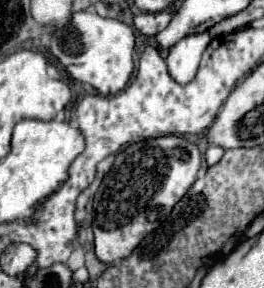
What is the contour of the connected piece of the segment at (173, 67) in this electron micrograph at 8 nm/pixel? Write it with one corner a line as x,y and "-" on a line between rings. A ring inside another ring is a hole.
203,32
203,34
191,34
187,38
181,38
173,48
169,48
165,58
167,68
169,74
179,84
187,84
195,78
201,54
209,46
209,42
211,42
209,32

